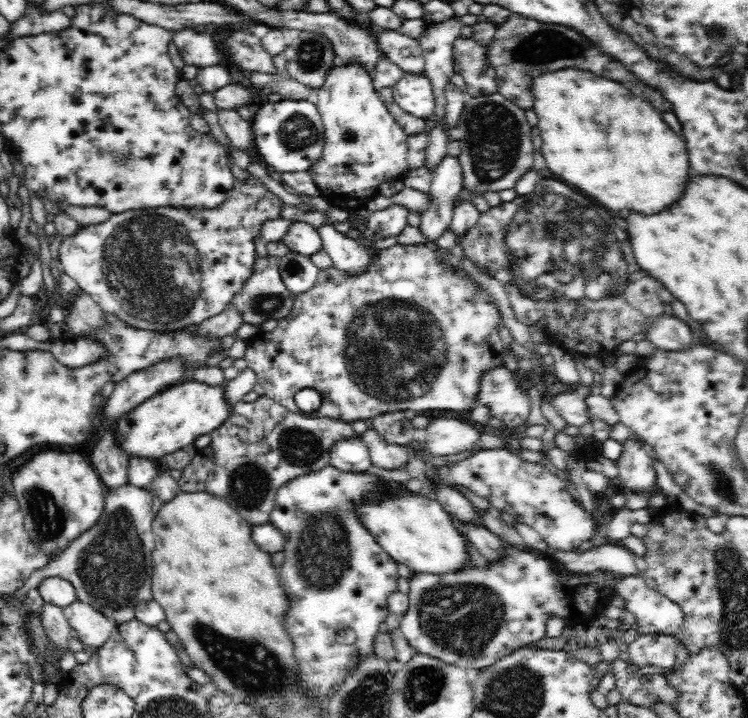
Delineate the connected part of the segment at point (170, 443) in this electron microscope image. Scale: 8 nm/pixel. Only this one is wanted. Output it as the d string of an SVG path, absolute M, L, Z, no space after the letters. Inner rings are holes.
M194 380L176 384L144 400L130 412L122 414L120 420L116 420L116 424L112 426L112 438L122 450L122 454L126 454L128 458L164 460L174 452L194 444L196 438L210 434L224 420L228 420L228 412L232 410L232 406L224 402L224 388L226 386L214 388Z

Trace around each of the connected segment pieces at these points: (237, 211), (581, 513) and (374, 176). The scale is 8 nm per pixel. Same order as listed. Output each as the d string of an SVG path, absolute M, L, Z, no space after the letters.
M254 178L250 184L234 182L230 198L212 210L190 208L154 208L128 210L112 214L102 224L80 226L76 234L66 236L58 248L56 268L74 278L78 286L100 306L100 312L114 316L130 328L144 332L174 334L202 324L204 320L224 312L230 300L252 274L256 260L252 238L260 236L260 222L266 218L280 218L280 200L262 190L264 186Z
M510 448L480 450L466 460L452 464L450 470L436 468L436 474L440 482L452 488L454 484L462 484L476 492L478 496L484 496L492 508L508 512L510 516L516 518L516 522L532 526L546 540L546 544L556 550L576 552L584 540L590 540L598 532L594 530L592 516L588 516L586 510L582 510L574 502L572 494L566 490L566 484L562 480L550 474L546 466L528 464L520 456L512 454Z
M338 64L336 68L332 68L332 70L328 72L326 80L324 80L324 86L318 90L318 102L316 102L316 108L318 108L318 112L320 112L322 124L324 124L324 138L326 138L326 140L324 140L324 148L322 148L320 158L310 166L308 172L312 174L312 178L314 178L316 186L318 186L318 190L320 190L320 196L322 196L324 200L328 200L328 204L330 204L332 208L342 208L342 210L346 210L346 212L366 208L366 204L368 204L372 198L378 196L378 192L380 192L380 184L384 184L384 182L392 182L392 180L400 180L400 178L404 176L404 172L410 172L410 168L408 168L408 136L406 136L404 128L402 128L402 126L390 116L386 104L380 102L378 92L376 92L376 88L372 86L372 74L368 74L362 66L358 66L358 64Z

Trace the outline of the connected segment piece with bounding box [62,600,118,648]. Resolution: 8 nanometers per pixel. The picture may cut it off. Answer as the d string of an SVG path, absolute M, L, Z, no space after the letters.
M80 600L72 602L62 610L64 610L64 616L68 618L68 624L74 628L74 632L80 634L82 642L94 648L102 648L118 626L114 618L104 616L102 612L98 612L96 608Z

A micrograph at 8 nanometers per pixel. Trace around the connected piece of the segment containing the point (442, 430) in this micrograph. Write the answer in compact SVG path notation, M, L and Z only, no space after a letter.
M436 420L426 428L424 446L432 456L458 456L462 452L476 452L482 432L462 420Z

